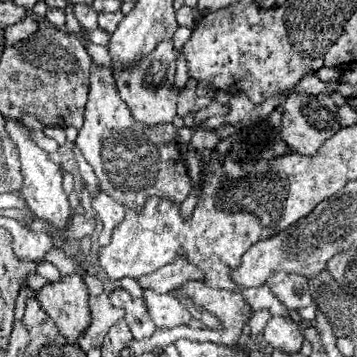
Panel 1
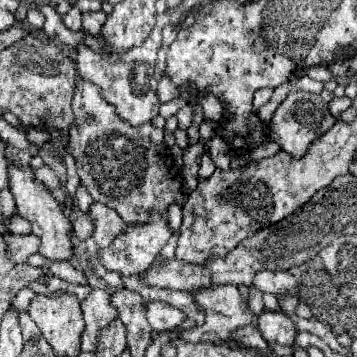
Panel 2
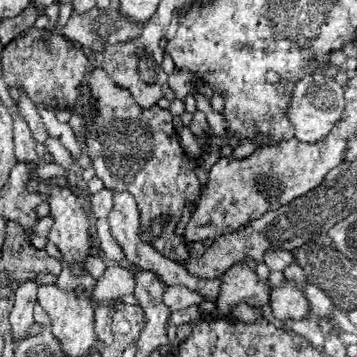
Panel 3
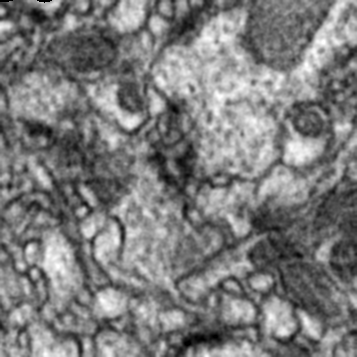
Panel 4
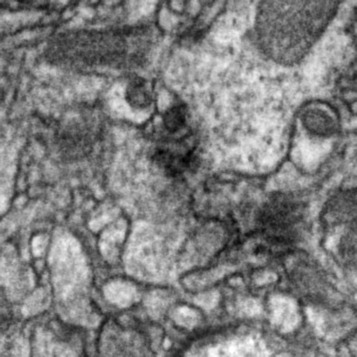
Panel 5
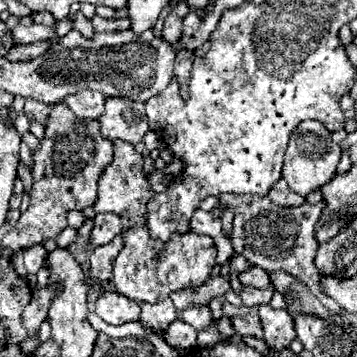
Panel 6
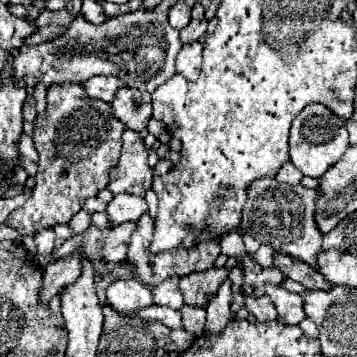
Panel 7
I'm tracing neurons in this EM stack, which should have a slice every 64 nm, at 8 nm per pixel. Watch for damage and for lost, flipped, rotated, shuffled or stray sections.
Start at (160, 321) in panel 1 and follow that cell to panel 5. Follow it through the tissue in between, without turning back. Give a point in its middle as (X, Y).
(185, 317)

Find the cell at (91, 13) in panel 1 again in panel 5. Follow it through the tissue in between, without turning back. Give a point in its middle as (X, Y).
(84, 9)

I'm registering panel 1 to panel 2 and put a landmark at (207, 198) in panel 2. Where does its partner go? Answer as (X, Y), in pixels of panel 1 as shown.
(219, 200)

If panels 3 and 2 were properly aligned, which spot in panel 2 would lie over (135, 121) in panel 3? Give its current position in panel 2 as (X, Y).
(126, 139)

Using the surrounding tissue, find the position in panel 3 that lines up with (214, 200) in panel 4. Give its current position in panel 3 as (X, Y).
(230, 177)

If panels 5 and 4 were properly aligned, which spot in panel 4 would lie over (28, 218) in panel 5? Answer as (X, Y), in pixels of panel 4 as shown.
(22, 226)

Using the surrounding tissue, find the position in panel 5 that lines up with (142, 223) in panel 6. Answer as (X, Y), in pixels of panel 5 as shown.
(149, 206)

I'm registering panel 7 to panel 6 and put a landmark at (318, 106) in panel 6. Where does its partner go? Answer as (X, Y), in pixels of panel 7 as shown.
(324, 87)

